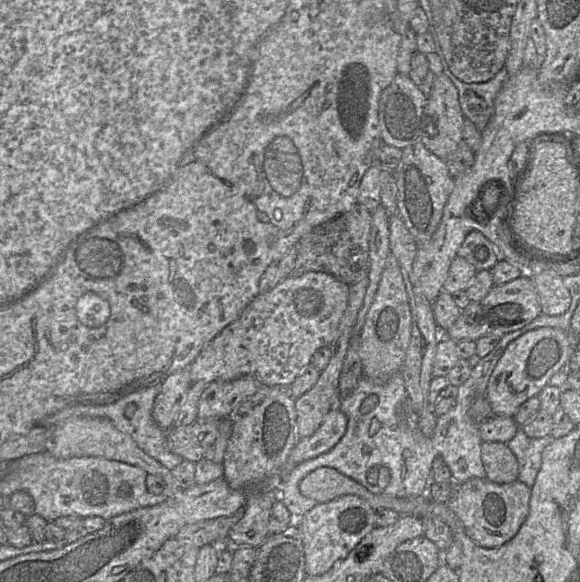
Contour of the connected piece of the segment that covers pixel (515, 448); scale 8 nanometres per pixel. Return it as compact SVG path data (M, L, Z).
M521 427L518 428L515 436L506 443L518 462L517 480L526 484L529 488L533 487L541 467L542 452L554 440L551 435L530 438Z

